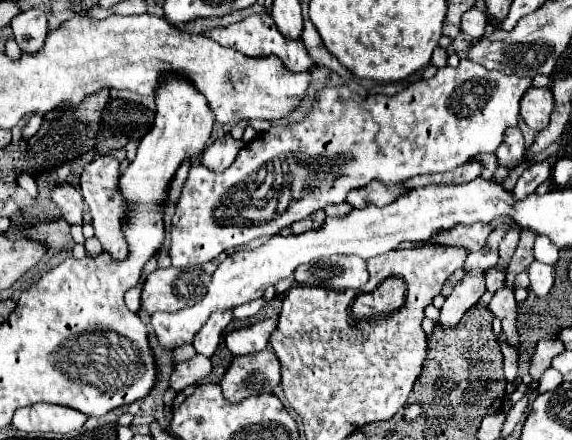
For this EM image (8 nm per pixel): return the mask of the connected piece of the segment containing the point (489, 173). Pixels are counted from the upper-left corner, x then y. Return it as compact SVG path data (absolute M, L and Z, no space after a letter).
M486 154L486 156L476 156L478 160L484 160L484 172L482 172L482 178L486 180L492 180L498 164L496 164L496 156L494 154Z

